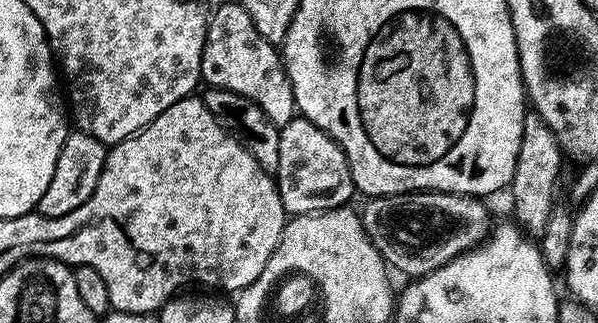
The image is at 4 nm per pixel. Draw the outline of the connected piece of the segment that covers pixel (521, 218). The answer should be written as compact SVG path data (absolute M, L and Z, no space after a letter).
M535 114L526 115L523 122L523 138L519 142L519 158L515 162L515 174L511 185L513 192L513 216L518 228L530 237L539 238L551 218L557 196L557 179L561 176L563 153L555 134Z

